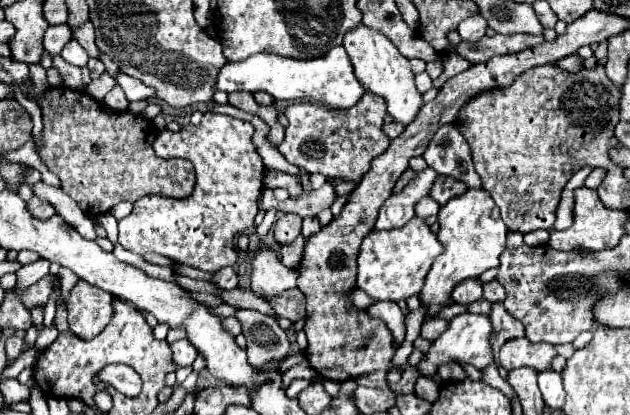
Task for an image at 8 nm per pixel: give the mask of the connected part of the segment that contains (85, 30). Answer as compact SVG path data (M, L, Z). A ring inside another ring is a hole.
M86 21L86 23L80 25L80 27L74 27L74 29L72 29L72 37L80 41L80 45L88 51L90 57L98 57L100 51L98 51L98 47L96 47L96 43L94 43L94 27L92 27L90 21Z

